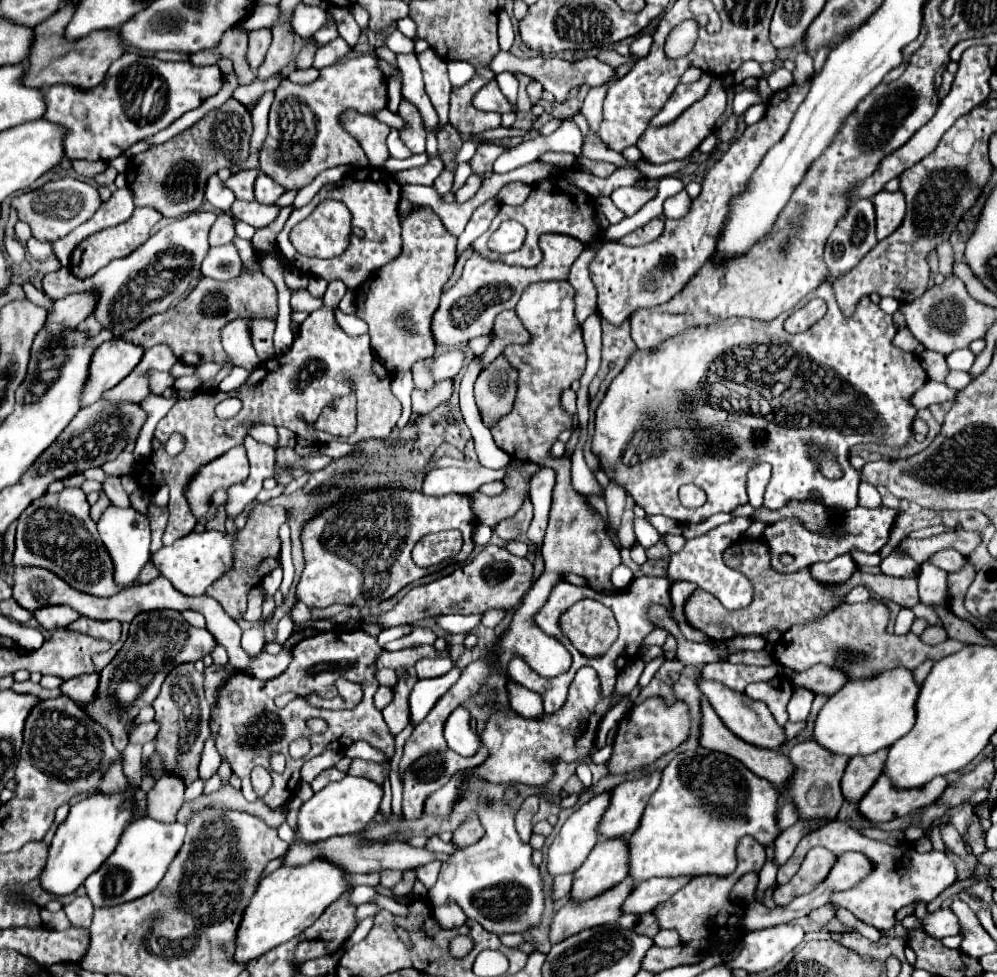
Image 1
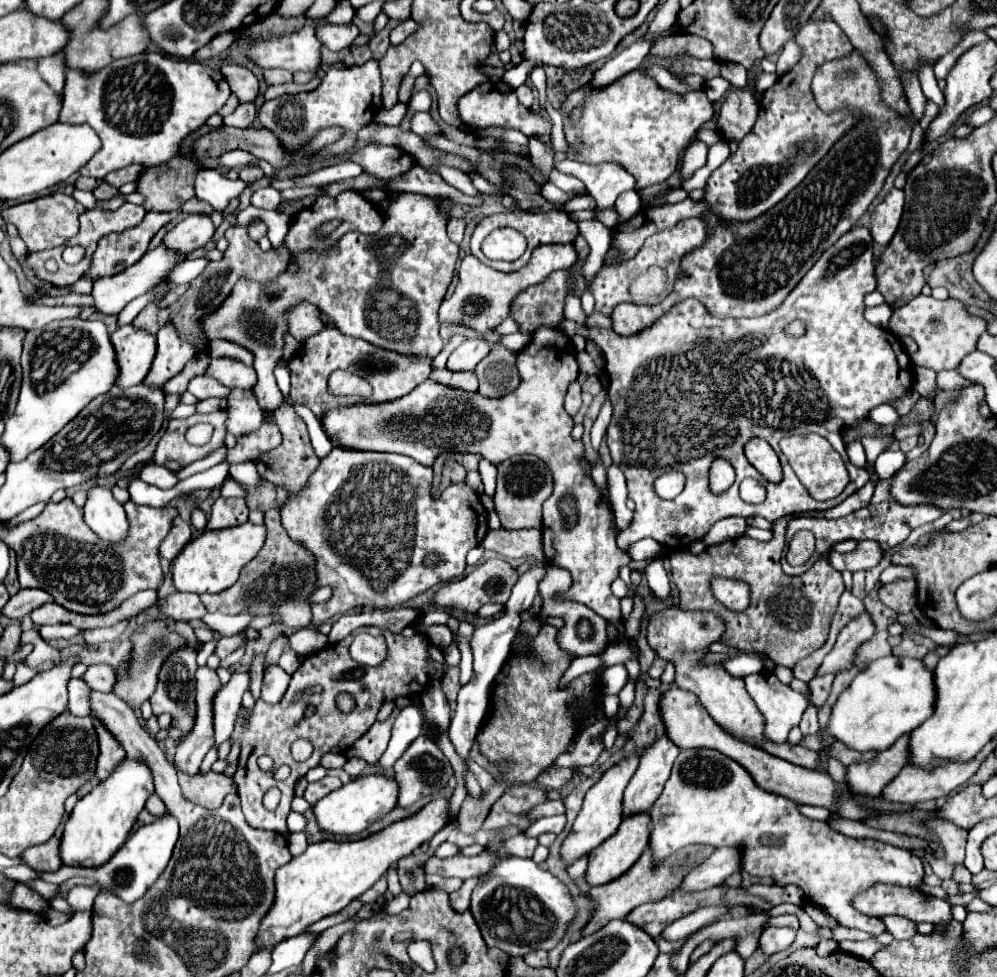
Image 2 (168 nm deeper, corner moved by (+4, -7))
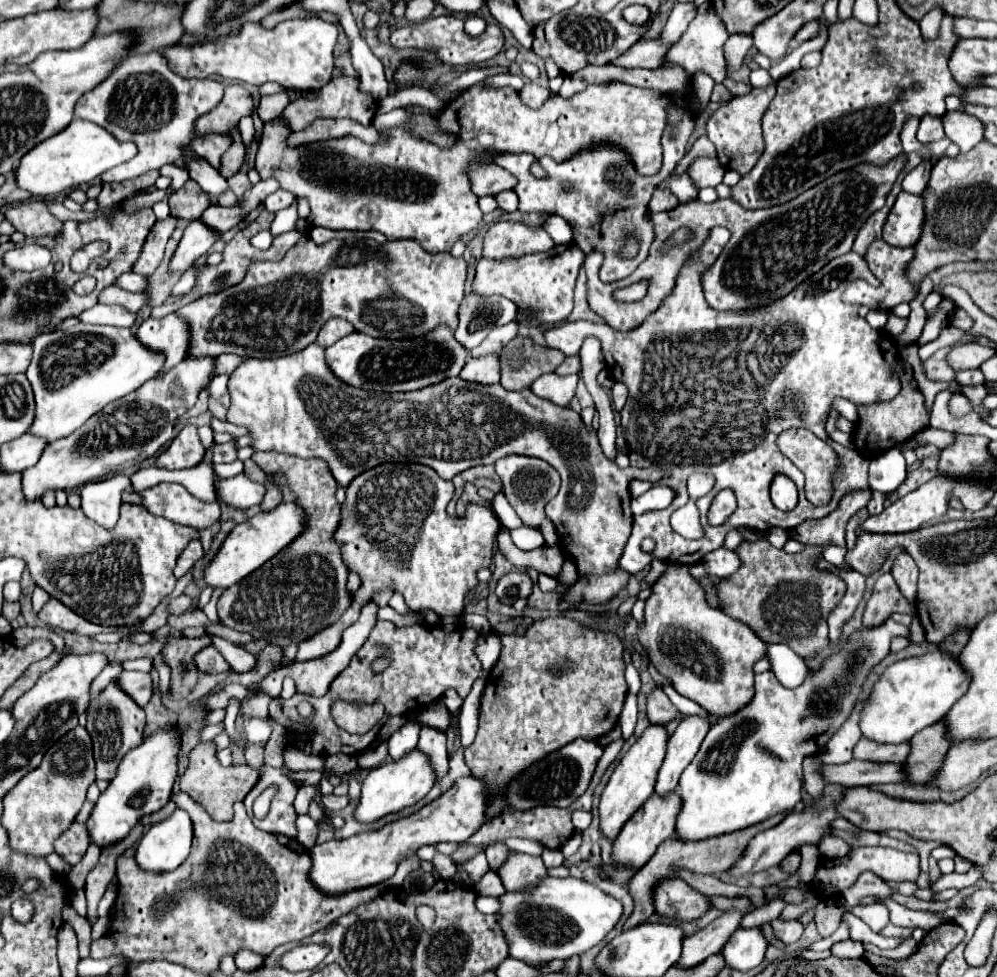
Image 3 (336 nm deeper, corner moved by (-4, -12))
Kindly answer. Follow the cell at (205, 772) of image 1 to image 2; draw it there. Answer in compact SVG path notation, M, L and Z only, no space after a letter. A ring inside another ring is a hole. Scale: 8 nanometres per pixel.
M233 673L229 683L221 685L213 697L213 727L215 727L215 747L229 739L233 733L235 717L241 705L243 693L249 689L249 673Z

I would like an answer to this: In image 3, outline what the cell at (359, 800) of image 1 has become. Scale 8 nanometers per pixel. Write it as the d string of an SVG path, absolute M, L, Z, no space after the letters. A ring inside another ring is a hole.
M417 748L407 752L397 762L381 764L381 766L369 770L367 778L363 780L363 792L361 792L359 806L355 810L355 818L359 822L375 822L385 814L399 812L407 806L413 806L435 786L435 778L437 776L433 772L433 766L429 764L429 758L425 758L423 752Z

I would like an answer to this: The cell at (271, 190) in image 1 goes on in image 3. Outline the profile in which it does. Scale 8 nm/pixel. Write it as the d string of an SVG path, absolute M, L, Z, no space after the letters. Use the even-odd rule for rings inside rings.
M277 190L277 192L273 192L273 194L267 196L267 200L265 200L265 210L269 210L269 212L279 212L279 210L289 208L291 204L295 204L295 196L289 194L289 192L285 192L285 190Z

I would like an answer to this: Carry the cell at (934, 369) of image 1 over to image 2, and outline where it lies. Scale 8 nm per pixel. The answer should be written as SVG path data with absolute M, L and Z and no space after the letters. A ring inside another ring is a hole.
M941 371L941 373L937 373L937 381L939 381L939 385L943 387L943 391L953 389L953 387L957 387L957 385L963 385L963 387L971 385L971 383L969 383L967 379L963 379L957 371Z

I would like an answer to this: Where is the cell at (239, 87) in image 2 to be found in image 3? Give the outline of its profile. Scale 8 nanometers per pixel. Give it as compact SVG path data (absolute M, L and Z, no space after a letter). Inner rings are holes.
M227 86L221 104L213 108L213 112L197 120L195 124L197 134L205 136L209 132L217 132L217 134L231 136L231 128L237 126L237 122L243 116L251 116L251 112L253 112L253 100L249 92L241 86Z

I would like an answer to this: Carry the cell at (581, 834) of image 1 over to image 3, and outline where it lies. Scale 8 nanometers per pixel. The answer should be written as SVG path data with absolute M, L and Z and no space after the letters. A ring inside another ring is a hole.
M651 724L641 738L627 750L627 754L619 760L619 764L615 766L603 794L601 794L601 804L599 804L599 822L601 822L601 832L607 838L615 838L619 834L619 830L623 828L623 824L639 810L639 806L653 794L655 790L655 780L657 780L657 772L663 764L665 758L665 744L669 740L667 728L665 726L657 726Z

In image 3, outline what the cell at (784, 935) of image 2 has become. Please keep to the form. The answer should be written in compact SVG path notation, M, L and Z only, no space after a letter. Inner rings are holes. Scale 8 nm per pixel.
M773 920L771 928L773 928L773 934L785 944L797 942L803 934L803 924L799 920Z

